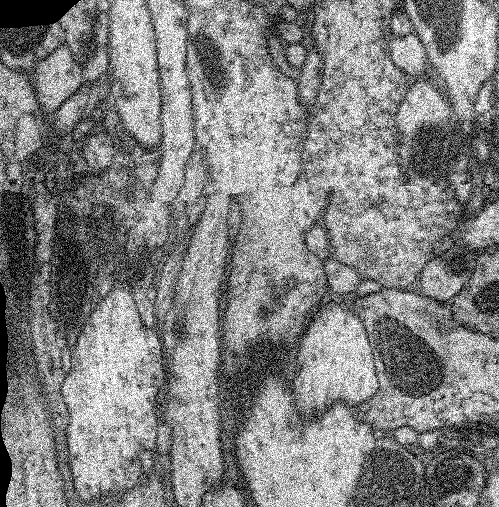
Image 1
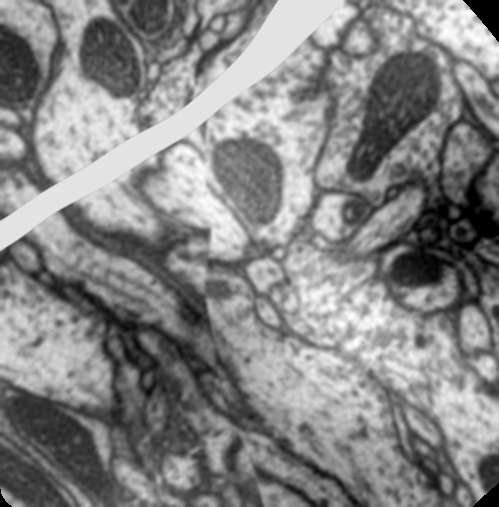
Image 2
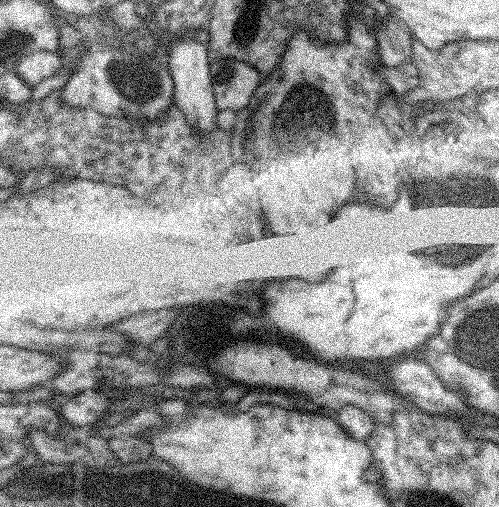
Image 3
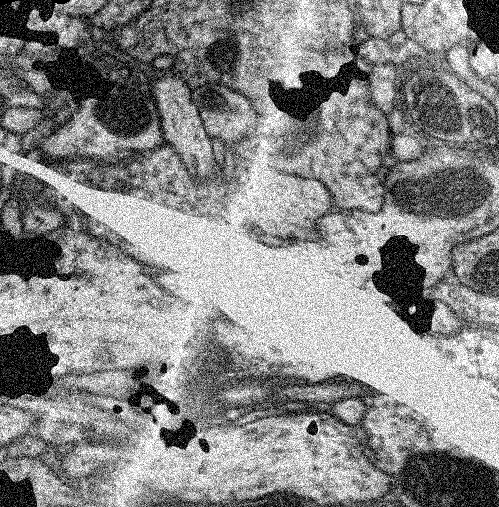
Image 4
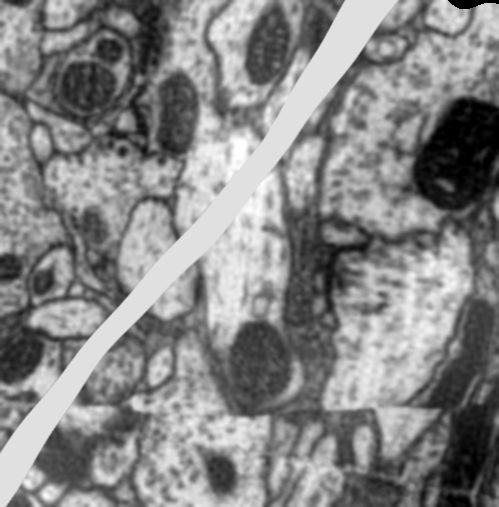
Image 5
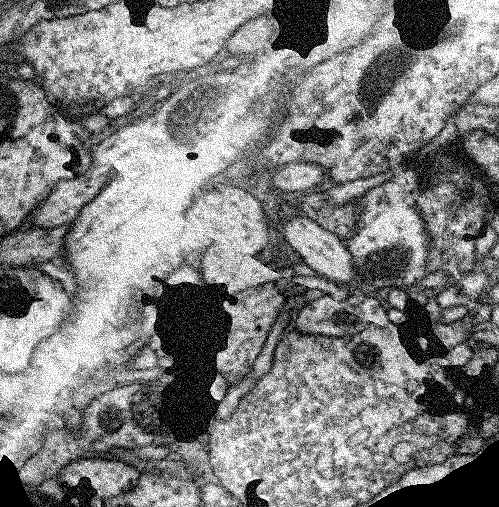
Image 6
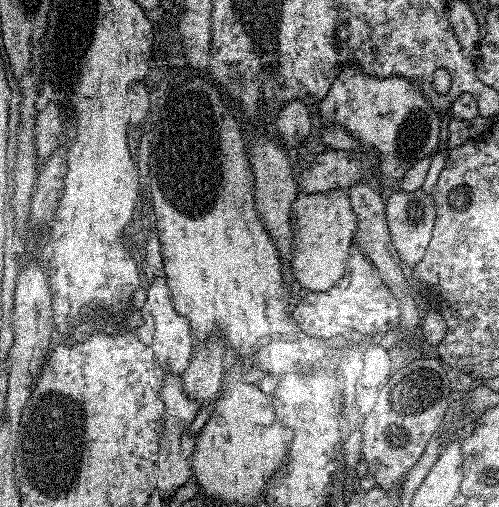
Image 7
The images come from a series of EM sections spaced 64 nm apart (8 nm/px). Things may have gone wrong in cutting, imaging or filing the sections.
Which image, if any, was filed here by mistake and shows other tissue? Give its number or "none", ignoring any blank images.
none

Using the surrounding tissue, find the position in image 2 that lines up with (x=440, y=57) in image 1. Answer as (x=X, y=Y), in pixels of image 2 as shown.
(x=491, y=307)

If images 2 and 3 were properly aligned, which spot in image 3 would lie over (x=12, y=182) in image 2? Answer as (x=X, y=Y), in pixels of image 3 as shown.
(x=388, y=396)

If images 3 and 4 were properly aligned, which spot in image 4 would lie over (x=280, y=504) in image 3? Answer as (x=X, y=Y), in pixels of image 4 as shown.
(x=293, y=497)

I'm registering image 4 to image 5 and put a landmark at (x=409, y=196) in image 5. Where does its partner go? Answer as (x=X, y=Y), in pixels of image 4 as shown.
(x=398, y=448)

